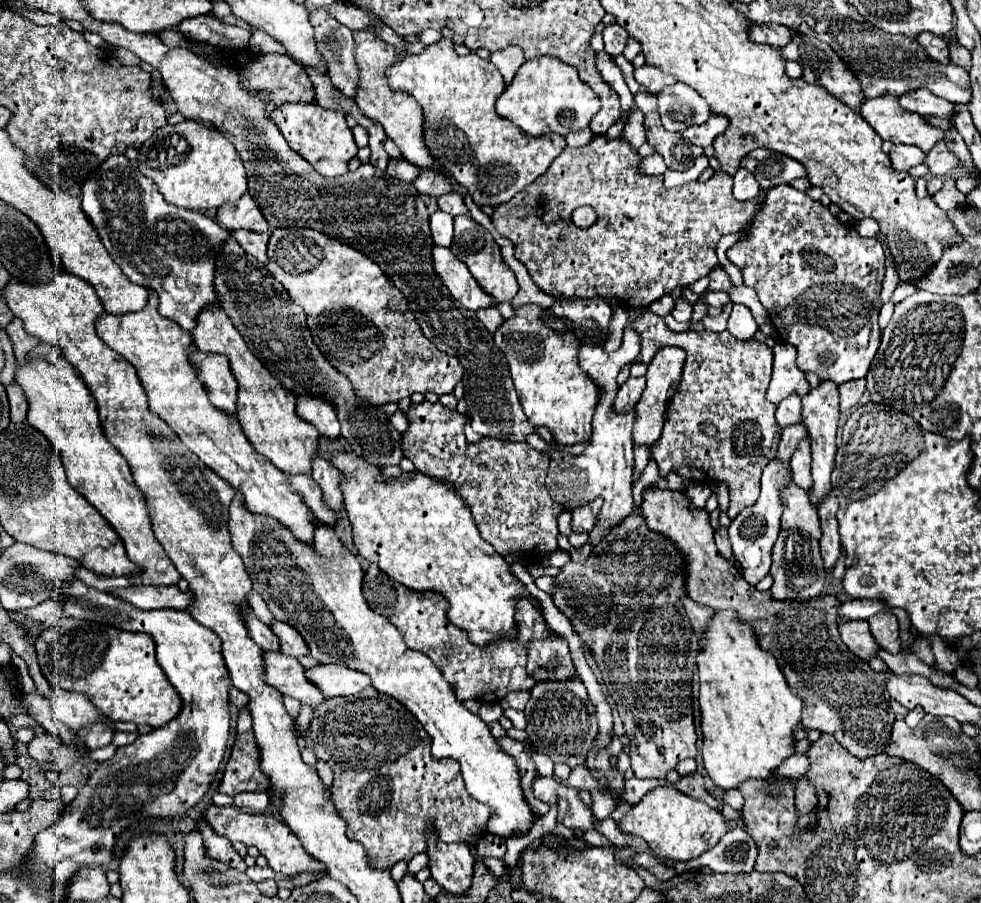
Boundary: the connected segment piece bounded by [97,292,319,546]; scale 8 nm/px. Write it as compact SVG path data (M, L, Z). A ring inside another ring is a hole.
M149 292L149 304L141 312L123 316L109 316L105 312L97 320L99 338L135 366L149 398L149 410L165 420L179 436L179 440L191 452L195 452L203 464L207 464L217 476L227 480L233 490L243 492L243 506L249 512L273 516L287 530L291 530L297 540L313 546L313 536L319 520L305 504L301 494L297 494L287 484L285 474L281 474L265 456L253 450L237 418L215 408L209 402L203 384L197 380L197 374L187 360L187 352L193 350L191 334L187 330L181 330L175 322L169 322L169 318L161 316L157 306L157 296Z

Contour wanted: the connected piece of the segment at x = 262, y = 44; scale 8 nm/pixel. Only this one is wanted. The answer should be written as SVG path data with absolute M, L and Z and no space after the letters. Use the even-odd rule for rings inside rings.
M253 32L251 40L249 40L249 48L255 52L263 52L263 54L267 54L267 52L283 52L285 54L285 48L279 42L269 38L269 34L261 34L261 32Z

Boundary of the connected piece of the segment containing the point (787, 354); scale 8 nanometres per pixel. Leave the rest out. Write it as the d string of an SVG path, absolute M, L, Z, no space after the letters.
M777 340L773 348L773 378L767 388L767 400L779 404L783 398L798 390L798 395L803 397L809 393L811 386L805 382L805 376L795 366L795 350L787 342Z

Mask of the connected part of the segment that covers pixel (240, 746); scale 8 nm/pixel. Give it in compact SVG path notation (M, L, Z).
M243 708L237 722L237 740L231 758L225 766L225 774L219 784L219 792L235 796L239 792L265 792L269 780L261 774L257 762L257 744L253 742L253 730L249 722L249 712Z

